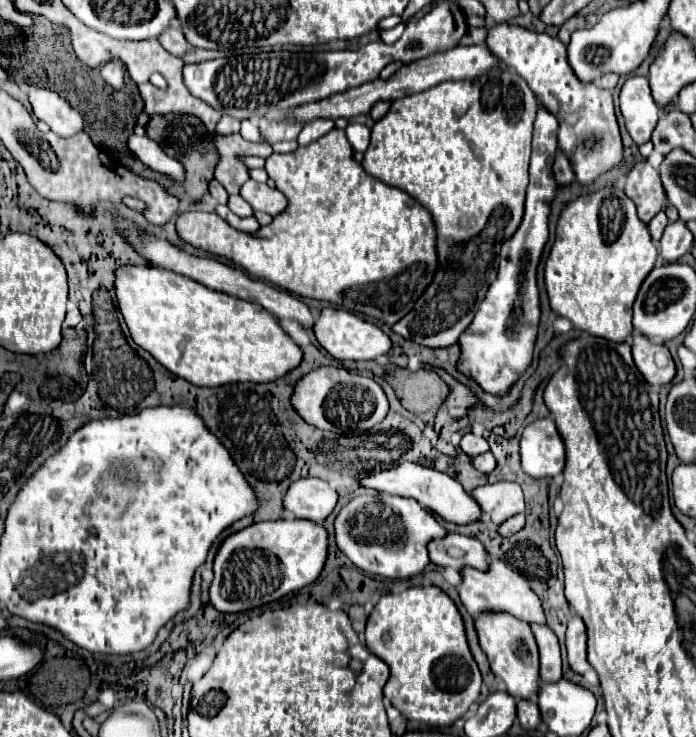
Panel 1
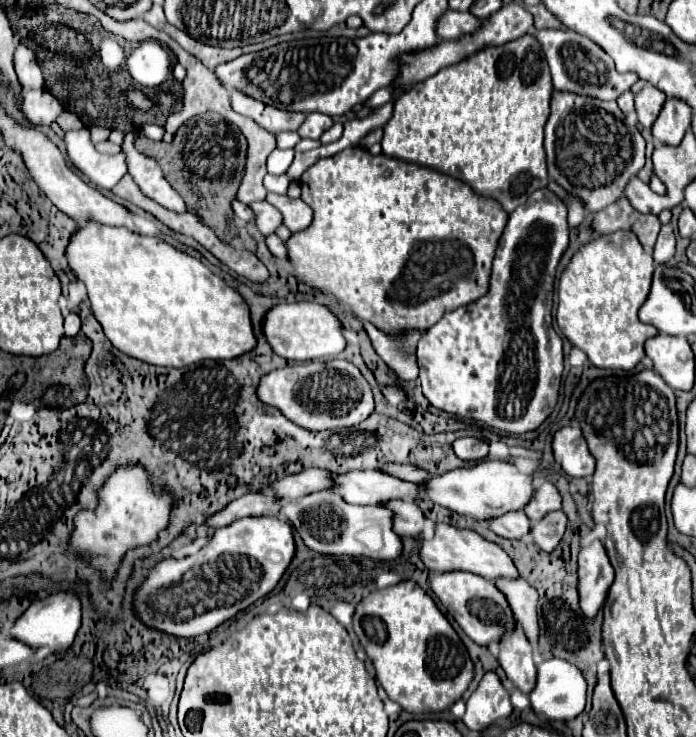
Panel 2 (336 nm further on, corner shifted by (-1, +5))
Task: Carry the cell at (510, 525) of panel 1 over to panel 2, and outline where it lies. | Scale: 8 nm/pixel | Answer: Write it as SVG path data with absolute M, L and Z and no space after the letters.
M554 511L542 517L542 521L534 521L530 527L530 535L542 551L550 553L560 543L564 529L566 529L566 515L562 511Z

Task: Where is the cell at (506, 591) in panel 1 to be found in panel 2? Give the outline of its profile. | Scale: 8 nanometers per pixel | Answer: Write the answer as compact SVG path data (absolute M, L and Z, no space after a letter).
M446 523L436 525L436 533L434 533L432 541L422 541L420 557L430 571L438 571L438 573L468 571L468 573L480 575L480 577L490 579L490 581L496 581L498 577L518 579L518 569L516 569L514 561L506 555L506 551L500 545L484 539L476 531L456 529L456 527L450 527Z

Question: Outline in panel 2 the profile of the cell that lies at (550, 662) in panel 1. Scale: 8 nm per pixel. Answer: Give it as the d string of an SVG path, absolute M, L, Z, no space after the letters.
M522 577L520 579L498 579L496 585L506 595L510 607L514 609L514 617L520 623L520 627L524 629L526 639L532 645L536 645L538 633L540 633L538 613L536 613L538 591L528 581L524 581Z

